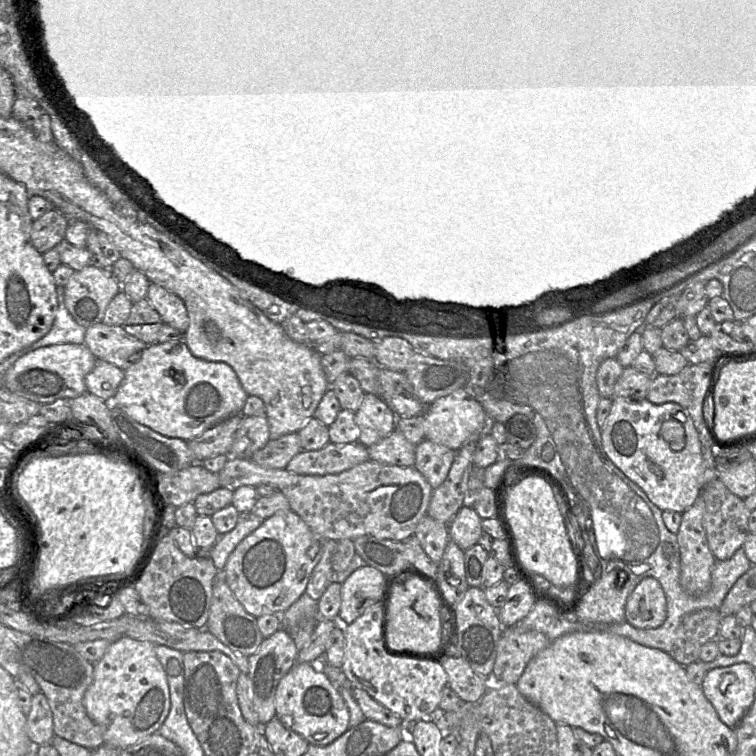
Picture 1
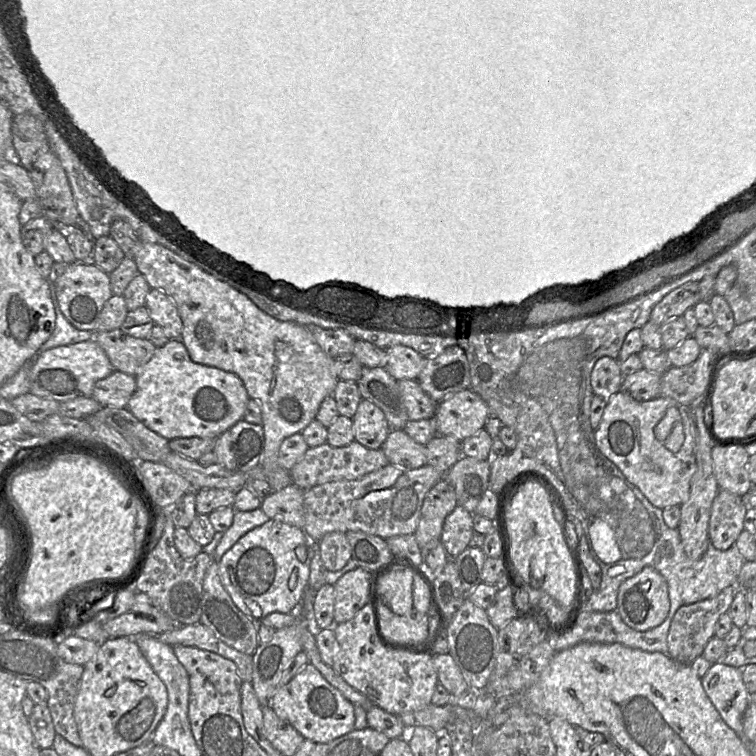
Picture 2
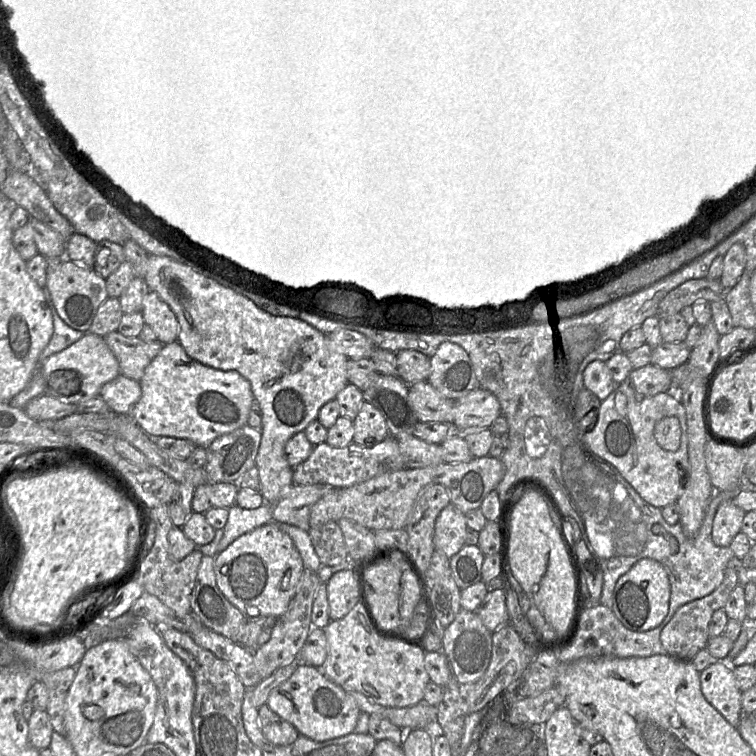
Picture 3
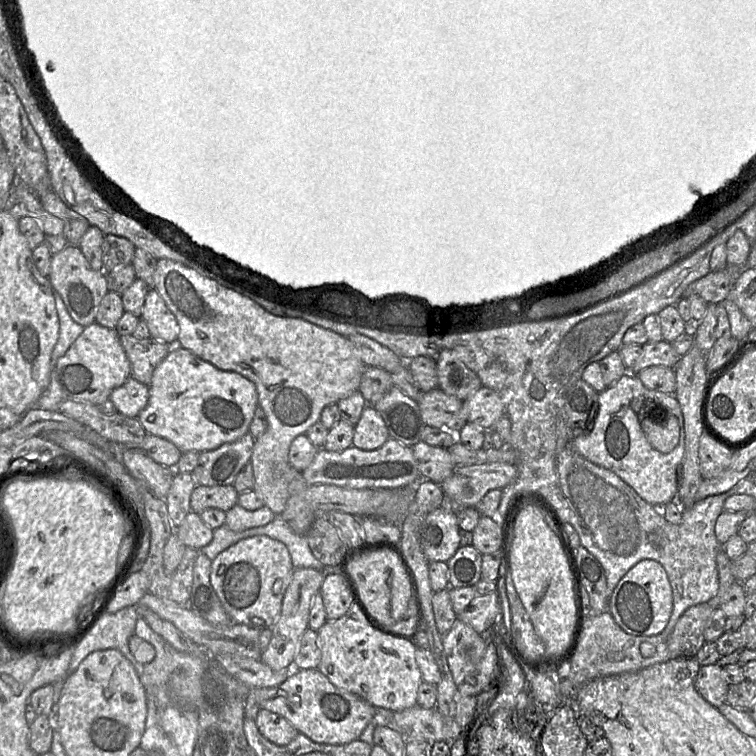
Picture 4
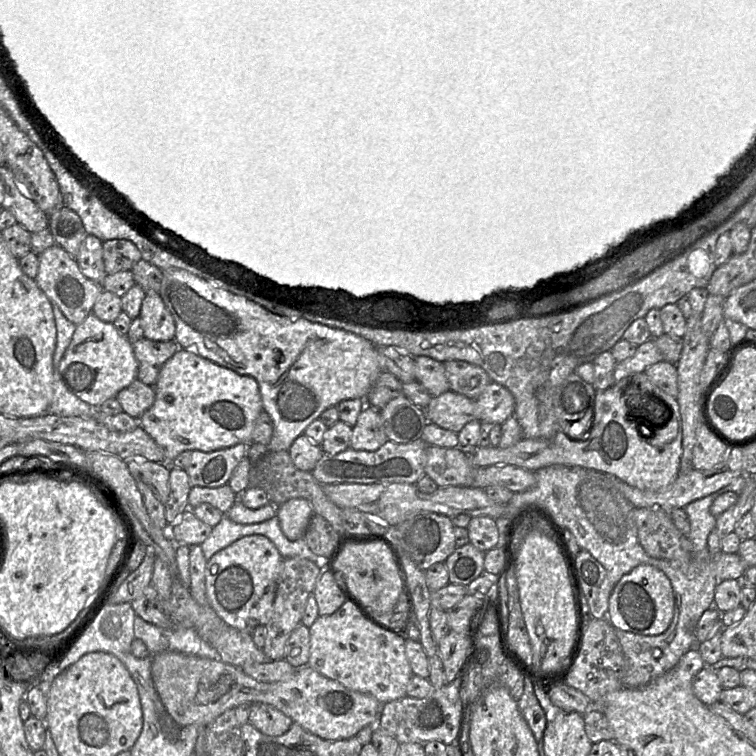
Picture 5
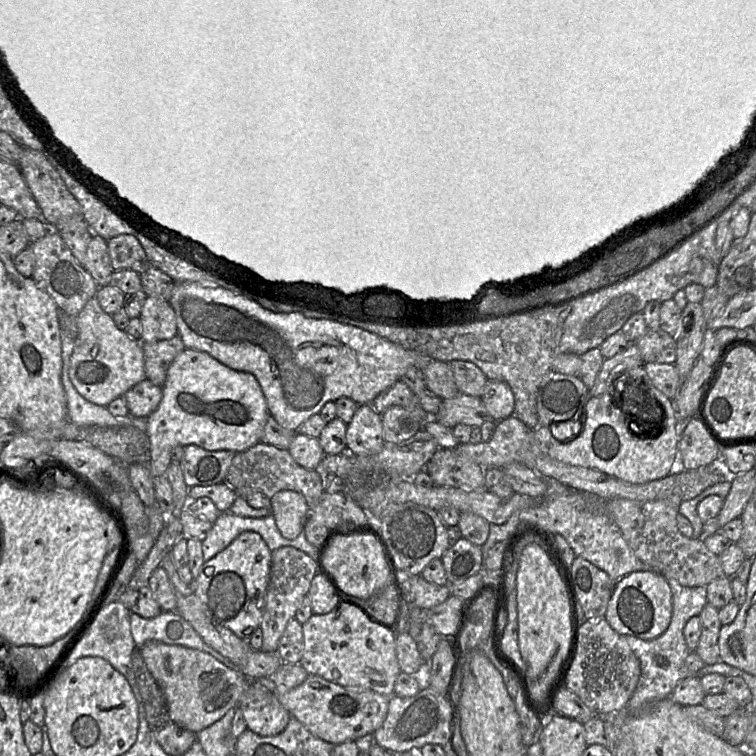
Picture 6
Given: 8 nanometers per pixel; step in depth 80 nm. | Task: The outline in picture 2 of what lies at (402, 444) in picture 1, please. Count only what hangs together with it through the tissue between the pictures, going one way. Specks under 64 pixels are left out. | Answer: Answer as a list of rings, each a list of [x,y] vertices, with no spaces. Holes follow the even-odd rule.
[[[391,430],[381,449],[390,464],[416,469],[427,464],[426,445],[413,440],[404,430]]]

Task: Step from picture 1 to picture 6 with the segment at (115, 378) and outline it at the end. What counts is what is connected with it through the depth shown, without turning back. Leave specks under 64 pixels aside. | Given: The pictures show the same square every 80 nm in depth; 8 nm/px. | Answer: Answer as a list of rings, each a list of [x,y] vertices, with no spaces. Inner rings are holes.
[[[147,378],[129,389],[123,398],[131,416],[147,418],[157,409],[162,396],[162,387],[153,384]]]

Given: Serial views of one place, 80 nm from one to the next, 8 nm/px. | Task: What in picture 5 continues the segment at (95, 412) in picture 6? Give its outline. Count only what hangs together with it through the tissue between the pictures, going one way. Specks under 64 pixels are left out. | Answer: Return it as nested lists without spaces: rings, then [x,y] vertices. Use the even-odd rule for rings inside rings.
[[[53,369],[53,399],[47,414],[64,417],[94,418],[94,407],[71,393],[61,379],[58,370]]]

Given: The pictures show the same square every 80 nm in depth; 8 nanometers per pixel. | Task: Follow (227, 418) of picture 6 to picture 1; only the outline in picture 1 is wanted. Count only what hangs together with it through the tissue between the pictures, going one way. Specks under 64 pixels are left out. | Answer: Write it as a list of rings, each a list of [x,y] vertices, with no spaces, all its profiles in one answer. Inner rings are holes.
[[[182,340],[153,343],[142,352],[131,355],[129,365],[124,369],[124,378],[111,404],[161,435],[188,441],[227,417],[241,413],[247,397],[248,394],[242,388],[235,371],[227,363],[193,356]]]

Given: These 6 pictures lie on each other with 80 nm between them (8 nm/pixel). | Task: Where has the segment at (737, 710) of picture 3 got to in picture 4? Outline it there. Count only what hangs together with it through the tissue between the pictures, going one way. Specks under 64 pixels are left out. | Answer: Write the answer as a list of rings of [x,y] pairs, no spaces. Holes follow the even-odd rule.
[[[718,664],[701,666],[694,682],[701,697],[715,708],[726,703],[729,685],[723,677],[723,668]]]

